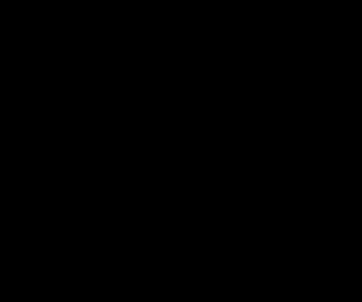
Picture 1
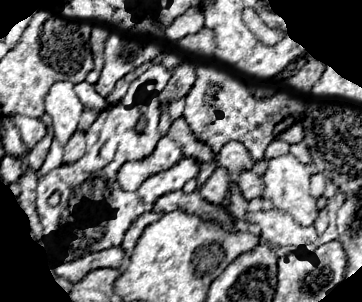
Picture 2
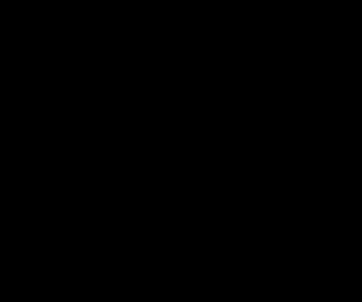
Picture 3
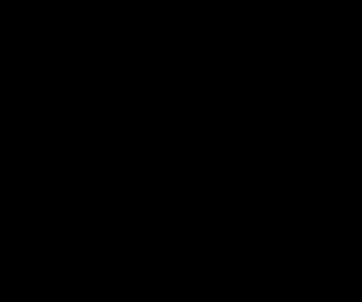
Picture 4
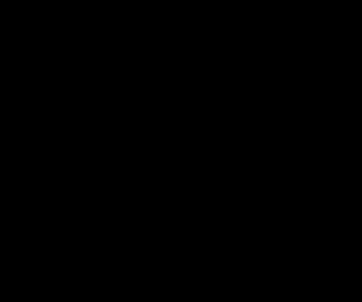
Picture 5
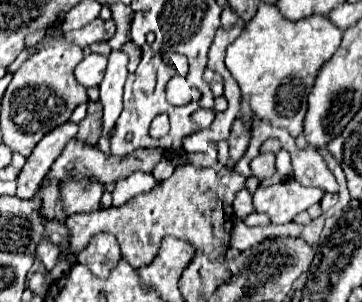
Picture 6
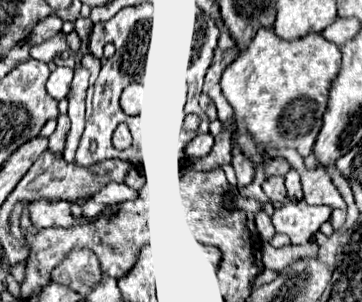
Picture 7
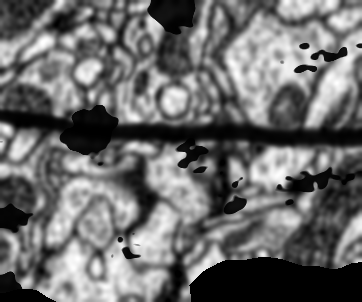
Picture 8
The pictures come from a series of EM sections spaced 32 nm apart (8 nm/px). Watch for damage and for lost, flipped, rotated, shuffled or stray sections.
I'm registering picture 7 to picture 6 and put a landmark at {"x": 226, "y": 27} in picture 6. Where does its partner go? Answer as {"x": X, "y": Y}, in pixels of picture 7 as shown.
{"x": 224, "y": 52}

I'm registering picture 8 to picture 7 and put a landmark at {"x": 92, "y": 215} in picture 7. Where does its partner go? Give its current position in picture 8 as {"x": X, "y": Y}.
{"x": 112, "y": 165}

